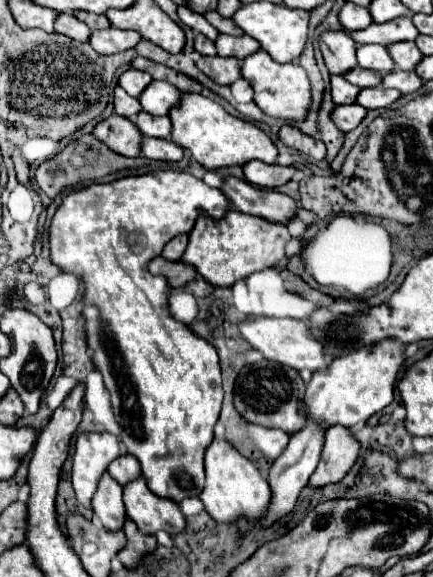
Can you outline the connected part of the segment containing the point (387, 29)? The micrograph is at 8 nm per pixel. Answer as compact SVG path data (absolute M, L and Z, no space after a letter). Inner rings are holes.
M399 16L395 20L383 22L383 24L369 24L363 30L351 32L351 38L357 44L381 44L387 46L391 42L401 42L401 40L415 40L417 38L417 28L413 26L409 16Z

